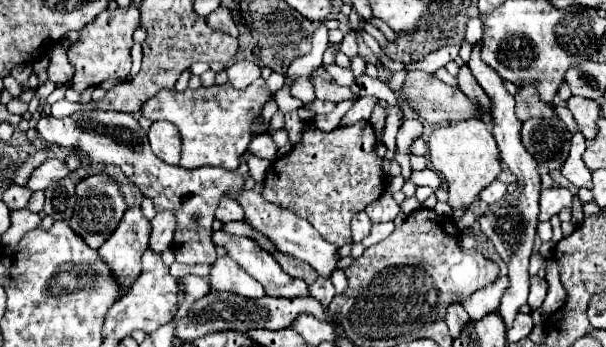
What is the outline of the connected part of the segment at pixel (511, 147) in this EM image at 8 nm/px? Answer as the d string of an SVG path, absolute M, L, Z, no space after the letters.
M479 46L473 48L471 60L467 64L469 64L475 80L481 84L481 88L491 98L491 110L489 112L491 112L491 118L493 118L493 136L497 140L497 148L499 148L501 160L517 176L517 184L519 184L517 190L513 192L513 196L505 196L497 204L489 204L489 210L485 214L481 214L481 218L479 218L481 230L487 234L487 238L493 242L497 254L507 264L507 274L511 278L511 286L509 286L509 290L501 298L499 314L503 316L505 324L511 326L513 320L515 320L515 316L517 316L517 312L519 312L519 306L527 304L527 294L529 294L529 272L527 272L527 268L529 268L529 256L533 252L535 232L537 232L537 224L539 224L541 176L539 176L535 158L525 150L525 146L521 142L521 126L523 124L515 118L513 96L507 94L507 90L505 90L503 80L499 78L499 74L495 74L495 70L491 70L479 58Z

